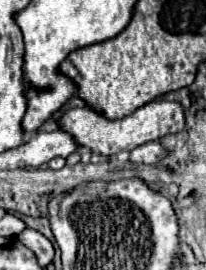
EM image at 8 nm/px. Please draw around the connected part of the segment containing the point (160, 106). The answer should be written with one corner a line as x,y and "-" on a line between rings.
156,99
150,101
146,105
142,105
140,109
136,109
134,113
122,117
122,119
108,119
102,113
82,107
82,109
70,109
62,115
60,125
64,131
68,131
70,135
74,135
76,143
88,147
94,153
100,155
116,155
120,151
130,151
138,145
144,145
148,141
158,141
164,135
170,133
180,133
186,127
186,115
180,103
176,101
166,101
166,99

